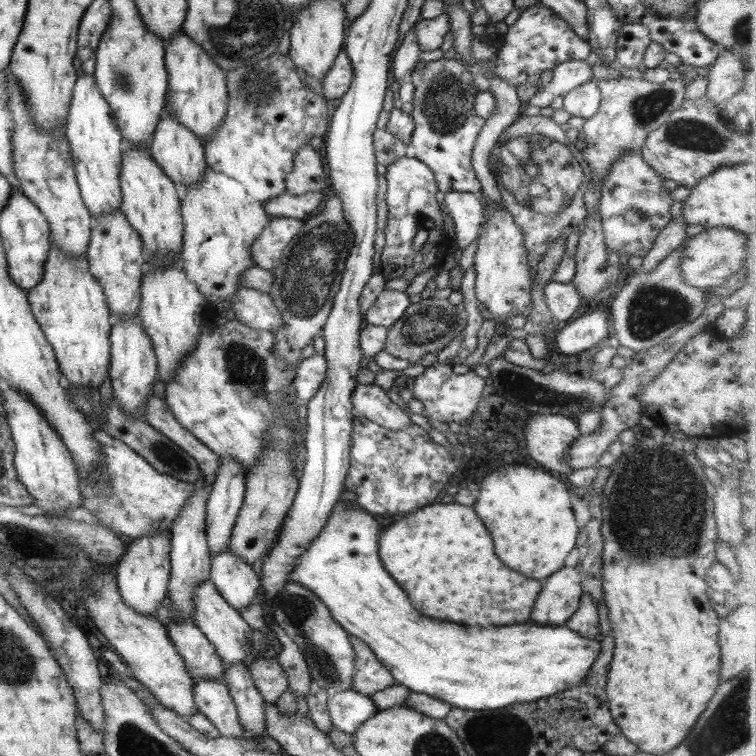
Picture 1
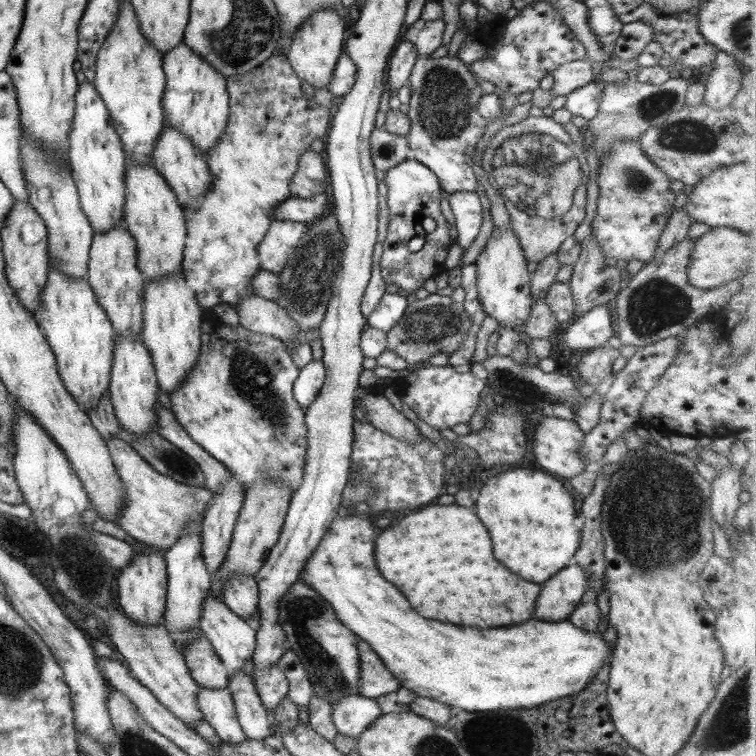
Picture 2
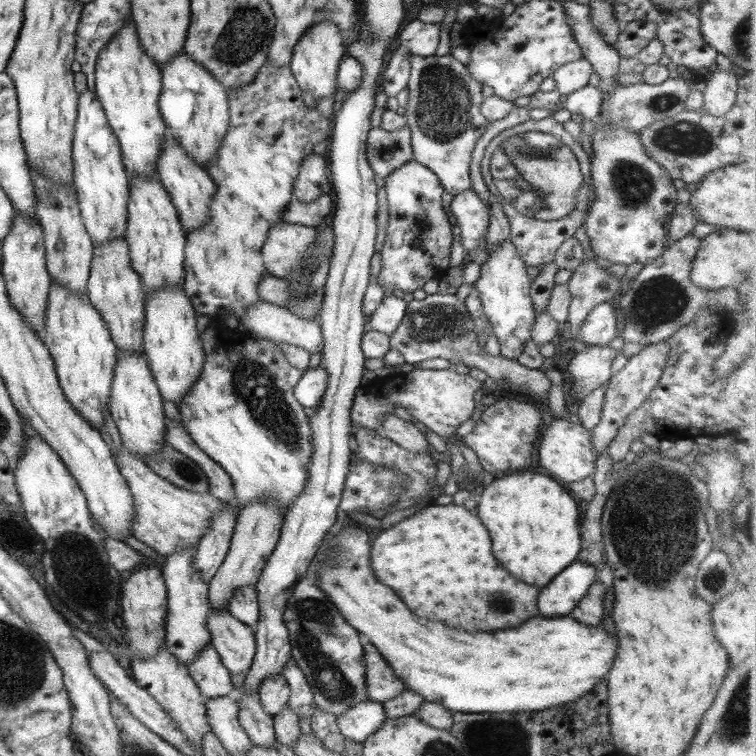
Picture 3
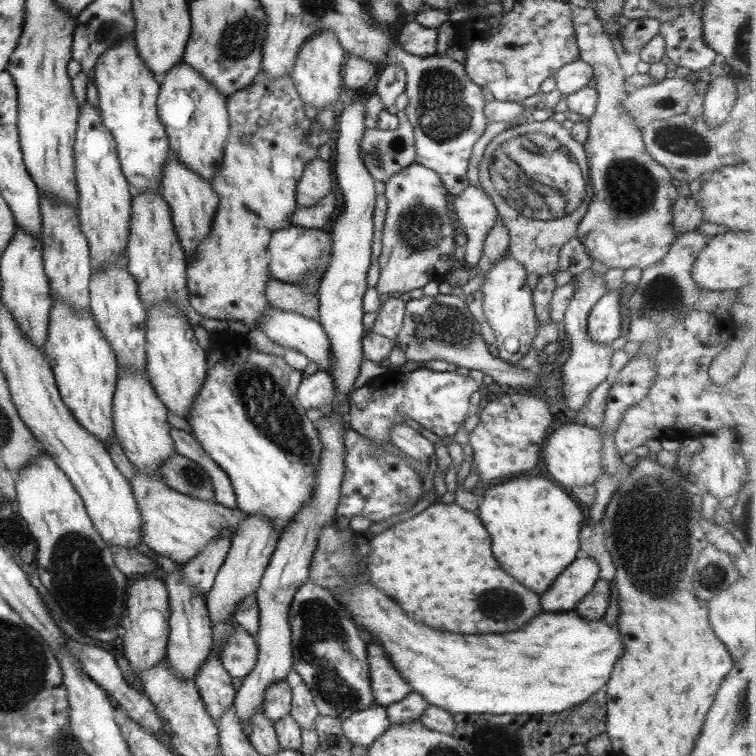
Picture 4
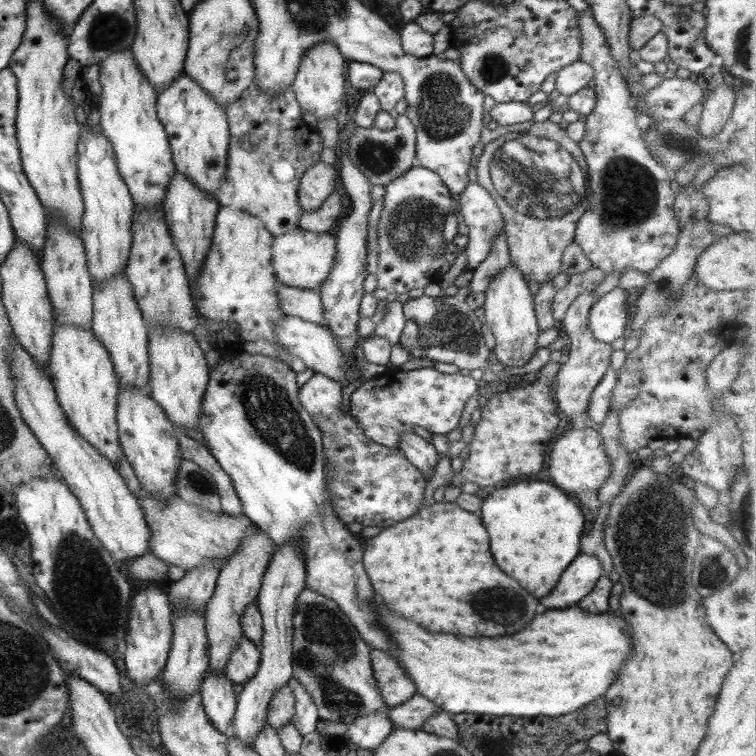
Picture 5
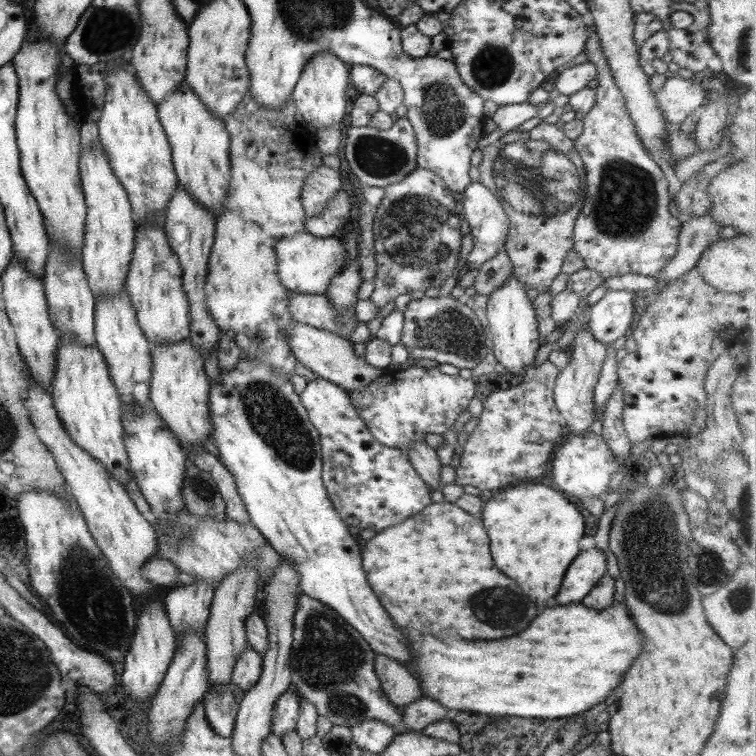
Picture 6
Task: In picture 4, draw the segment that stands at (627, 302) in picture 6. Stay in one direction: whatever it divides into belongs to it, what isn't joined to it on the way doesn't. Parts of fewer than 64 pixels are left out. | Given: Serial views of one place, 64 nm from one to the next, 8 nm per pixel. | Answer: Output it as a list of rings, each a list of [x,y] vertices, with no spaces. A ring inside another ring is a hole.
[[[619,289],[610,290],[593,304],[586,318],[586,334],[592,342],[609,346],[620,332]]]

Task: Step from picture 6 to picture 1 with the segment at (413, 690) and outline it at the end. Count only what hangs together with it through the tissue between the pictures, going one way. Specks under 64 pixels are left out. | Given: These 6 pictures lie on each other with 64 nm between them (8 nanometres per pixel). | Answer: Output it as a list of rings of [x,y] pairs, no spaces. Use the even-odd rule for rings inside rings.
[[[349,635],[349,644],[353,648],[353,660],[355,660],[354,674],[351,678],[353,691],[370,698],[371,694],[395,684],[389,672],[377,662],[373,652],[364,642]]]

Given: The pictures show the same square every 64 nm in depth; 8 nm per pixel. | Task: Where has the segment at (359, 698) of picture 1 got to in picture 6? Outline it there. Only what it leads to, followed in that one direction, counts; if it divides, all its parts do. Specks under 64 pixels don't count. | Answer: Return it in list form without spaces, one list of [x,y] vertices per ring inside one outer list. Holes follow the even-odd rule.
[[[377,719],[357,723],[350,728],[352,742],[360,749],[379,754],[397,734],[395,728]]]

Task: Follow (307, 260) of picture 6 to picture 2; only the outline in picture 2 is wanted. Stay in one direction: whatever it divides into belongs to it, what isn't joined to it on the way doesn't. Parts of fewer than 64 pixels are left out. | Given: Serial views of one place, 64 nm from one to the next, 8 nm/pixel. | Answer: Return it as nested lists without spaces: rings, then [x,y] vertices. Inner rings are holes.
[[[273,219],[265,237],[257,243],[256,254],[260,269],[280,274],[293,248],[297,247],[300,239],[304,237],[306,228],[301,222]]]

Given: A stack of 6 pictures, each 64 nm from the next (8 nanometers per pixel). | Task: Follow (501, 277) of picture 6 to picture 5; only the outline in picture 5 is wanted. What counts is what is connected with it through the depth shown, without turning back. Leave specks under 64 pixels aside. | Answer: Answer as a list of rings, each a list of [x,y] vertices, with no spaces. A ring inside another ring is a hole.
[[[504,234],[491,240],[491,249],[488,256],[471,272],[473,276],[467,284],[469,293],[483,293],[487,283],[495,277],[505,266],[509,266],[507,244]]]

